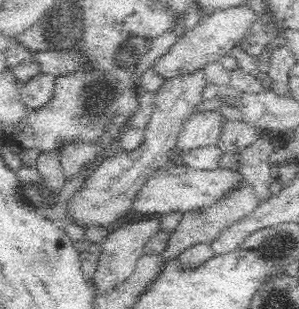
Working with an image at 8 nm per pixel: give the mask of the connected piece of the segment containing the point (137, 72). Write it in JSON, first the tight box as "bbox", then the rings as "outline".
{"bbox":[131,30,177,97],"outline":[[[167,30],[157,37],[149,40],[149,50],[145,55],[141,55],[139,63],[133,67],[131,71],[131,86],[133,86],[136,97],[141,97],[144,94],[142,88],[142,76],[152,67],[153,63],[159,57],[163,57],[167,51],[170,51],[177,43],[177,35],[175,30]]]}

